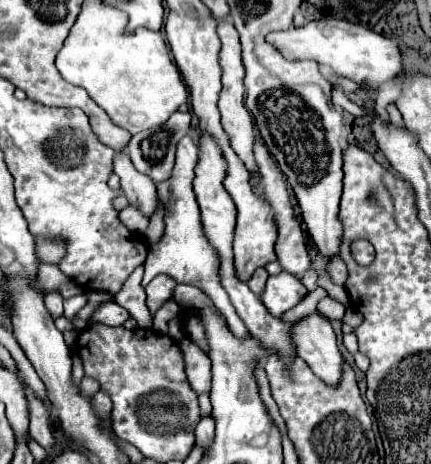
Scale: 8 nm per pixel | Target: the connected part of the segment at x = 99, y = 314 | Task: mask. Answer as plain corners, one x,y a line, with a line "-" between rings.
108,301
108,303
102,303
90,319
96,321
96,323
118,327
118,325
124,325
126,319
130,319
130,313
124,307
120,307
118,303

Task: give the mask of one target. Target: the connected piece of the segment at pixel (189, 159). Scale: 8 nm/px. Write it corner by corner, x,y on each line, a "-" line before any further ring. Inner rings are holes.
186,135
178,143
176,165
174,165
172,177
166,183
156,183
158,199
162,199
162,203
166,203
164,235
162,235
162,239
158,243
148,245
146,271
144,271
144,277
142,277
142,287
146,287
160,273
166,273
166,275
174,277
178,283
196,285
196,287
200,287
212,299
212,303
218,307
218,311
226,317
226,321
228,321
228,325
230,325
230,329
232,329
232,333
236,337
250,337
246,333
246,325
242,323
242,319
234,311
234,307
232,307
232,303
228,299
228,293
220,285
220,277
218,277
218,255
208,245
208,241
206,241
206,237
202,233
200,211
198,211
198,203
194,199
194,189
192,189
196,163
198,163
198,147

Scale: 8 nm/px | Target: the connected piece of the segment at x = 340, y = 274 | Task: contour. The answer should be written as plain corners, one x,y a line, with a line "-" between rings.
328,257
326,261
324,261
324,267
326,267
326,271
328,271
328,275
332,277
332,281
336,283
336,285
342,285
344,287
344,281
346,281
346,277
348,277
348,271
346,271
346,265
344,265
344,261
342,261
342,257

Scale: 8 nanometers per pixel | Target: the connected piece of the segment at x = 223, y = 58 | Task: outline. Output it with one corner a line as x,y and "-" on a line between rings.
222,19
222,23
218,23
218,37
222,41
222,51
220,51
220,67
222,67
222,91
220,91
220,99
218,99
218,109
222,115
222,127
230,137
230,145
236,151
236,155
244,161
244,165
254,173
254,177
258,179
258,165
254,161
252,155
252,145
254,145
254,123
252,123
252,115
248,113
248,109
244,107
244,67
242,67
242,57
240,57
240,41
238,41
238,33
234,29
234,25
230,23
230,19

